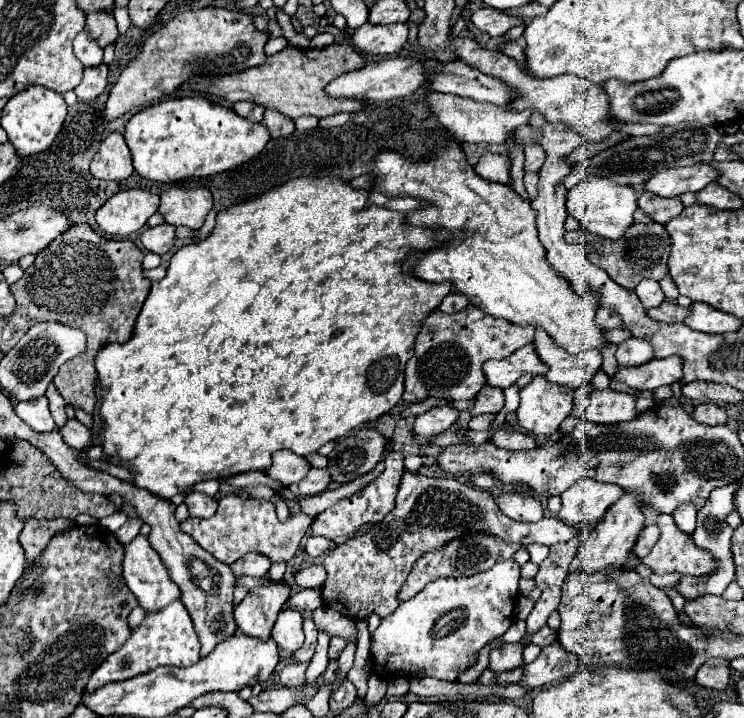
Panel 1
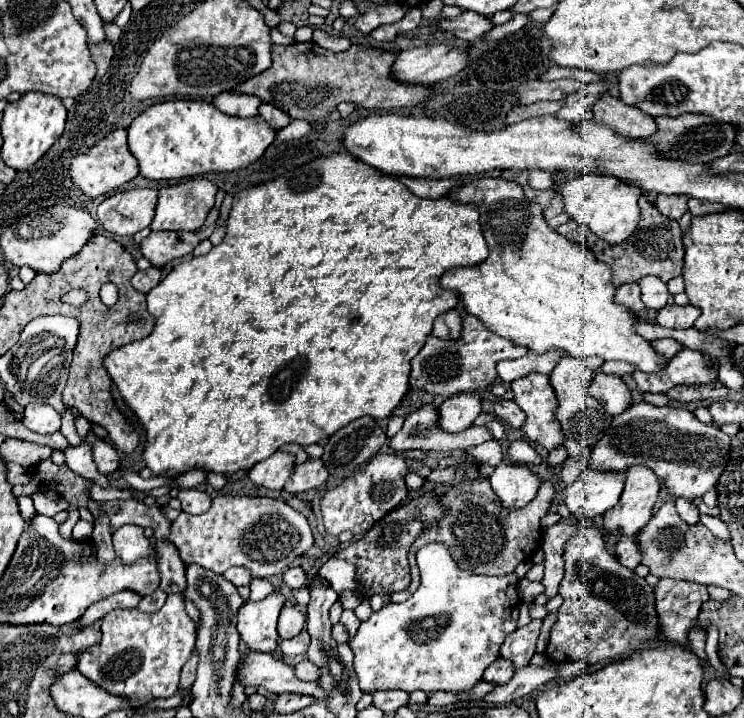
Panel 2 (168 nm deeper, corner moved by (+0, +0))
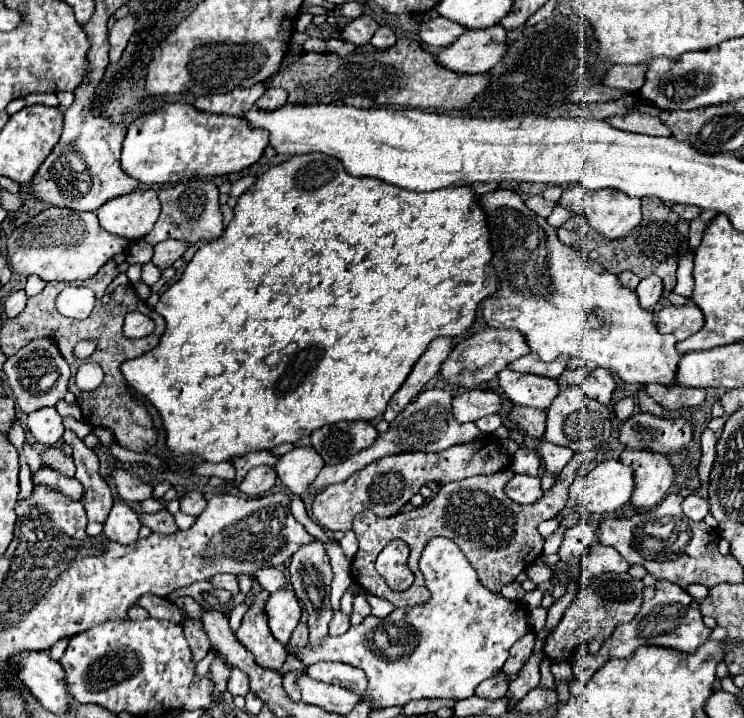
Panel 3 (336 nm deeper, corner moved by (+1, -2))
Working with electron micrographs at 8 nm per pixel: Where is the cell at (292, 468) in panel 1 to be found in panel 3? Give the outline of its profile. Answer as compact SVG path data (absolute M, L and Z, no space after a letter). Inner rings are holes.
M258 466L246 474L246 478L238 486L238 490L248 496L262 496L274 484L276 484L276 470L272 466Z

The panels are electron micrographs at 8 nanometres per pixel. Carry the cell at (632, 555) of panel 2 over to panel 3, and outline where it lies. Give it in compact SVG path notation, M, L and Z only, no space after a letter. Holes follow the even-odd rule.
M596 544L590 548L588 556L582 560L584 570L580 576L578 586L586 586L586 582L592 582L594 576L606 574L606 572L628 572L630 564L612 548Z

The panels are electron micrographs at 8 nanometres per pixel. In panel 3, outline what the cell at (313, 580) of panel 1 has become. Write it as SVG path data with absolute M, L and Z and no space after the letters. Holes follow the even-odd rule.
M260 568L260 570L254 572L254 576L260 582L260 586L264 590L268 590L268 592L280 590L284 586L284 582L286 582L286 576L278 568Z

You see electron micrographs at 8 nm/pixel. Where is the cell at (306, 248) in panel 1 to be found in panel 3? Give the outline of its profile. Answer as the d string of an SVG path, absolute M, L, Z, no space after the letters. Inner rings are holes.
M324 154L294 156L278 166L272 166L246 194L238 198L234 220L228 224L226 232L218 240L202 244L186 266L182 278L160 296L156 312L166 318L166 332L158 348L124 362L122 374L134 392L146 396L158 408L166 428L166 444L174 454L196 452L204 462L214 464L244 456L252 450L270 450L284 442L296 442L322 428L324 424L334 424L340 420L370 422L384 414L388 400L404 384L414 364L434 338L456 338L472 328L480 300L498 290L496 272L490 260L492 248L486 212L470 186L418 194L390 186L386 182L378 182L374 178L354 178L344 170L338 158ZM290 342L302 346L300 352L286 356L286 364L280 362L278 366L268 366L266 356L270 352L284 350L284 346Z

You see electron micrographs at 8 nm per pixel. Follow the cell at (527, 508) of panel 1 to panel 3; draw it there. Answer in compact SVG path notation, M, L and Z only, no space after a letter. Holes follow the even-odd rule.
M516 474L506 486L506 494L518 504L534 504L536 500L542 498L540 478Z

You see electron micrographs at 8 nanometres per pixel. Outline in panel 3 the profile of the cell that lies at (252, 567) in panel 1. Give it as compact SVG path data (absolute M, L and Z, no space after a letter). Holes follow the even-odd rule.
M218 574L214 578L210 578L210 582L214 586L220 586L220 588L228 588L232 592L238 592L238 582L236 582L236 576L234 574Z

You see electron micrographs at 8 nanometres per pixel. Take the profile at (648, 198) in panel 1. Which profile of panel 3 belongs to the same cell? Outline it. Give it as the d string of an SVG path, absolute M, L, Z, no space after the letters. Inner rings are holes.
M674 204L672 210L674 210L678 216L686 218L686 220L694 220L698 214L702 214L702 210L700 210L698 206L678 206L678 204Z

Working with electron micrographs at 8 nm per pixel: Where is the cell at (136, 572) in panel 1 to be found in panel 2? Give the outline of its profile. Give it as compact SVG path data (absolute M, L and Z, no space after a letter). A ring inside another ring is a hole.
M127 524L123 528L119 528L117 532L113 532L113 548L115 554L123 560L123 564L133 564L139 558L147 558L151 556L153 548L151 548L151 540L143 534L143 528Z

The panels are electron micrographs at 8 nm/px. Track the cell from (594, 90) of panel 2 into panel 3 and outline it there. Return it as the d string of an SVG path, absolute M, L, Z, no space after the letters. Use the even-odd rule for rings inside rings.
M648 62L644 64L634 64L634 66L614 66L610 74L606 76L604 84L612 88L624 88L628 92L638 92L642 88L642 82L646 78Z

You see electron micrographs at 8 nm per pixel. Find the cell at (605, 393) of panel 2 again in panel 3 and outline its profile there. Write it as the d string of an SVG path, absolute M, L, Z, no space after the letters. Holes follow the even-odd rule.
M590 368L586 380L582 382L582 390L588 398L594 398L602 404L608 404L612 398L612 392L616 388L614 376L604 368Z

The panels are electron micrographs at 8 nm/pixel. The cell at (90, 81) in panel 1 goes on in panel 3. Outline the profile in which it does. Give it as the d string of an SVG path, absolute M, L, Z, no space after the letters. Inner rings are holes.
M130 12L110 28L110 62L116 62L122 56L130 36L134 34L134 24L136 24L136 14Z

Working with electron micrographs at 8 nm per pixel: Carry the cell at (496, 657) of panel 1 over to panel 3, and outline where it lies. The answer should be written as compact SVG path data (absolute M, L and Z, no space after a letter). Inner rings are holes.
M500 672L494 678L484 680L476 688L476 696L486 698L486 700L498 700L498 698L504 698L506 696L506 690L508 690L508 680L506 680L506 674Z

